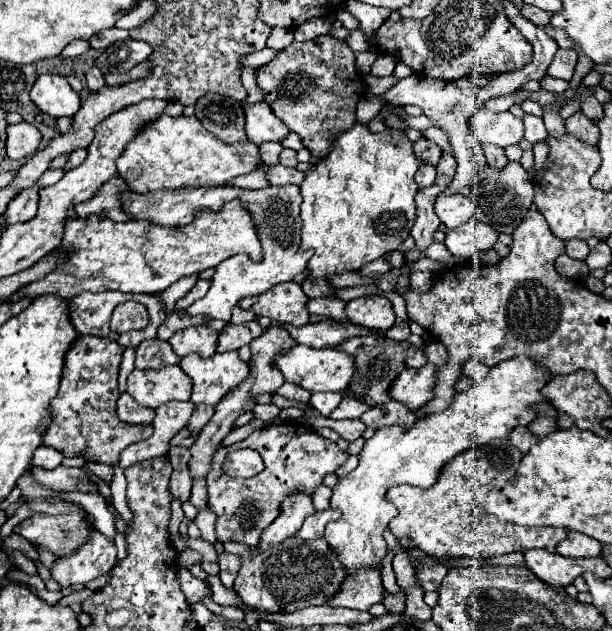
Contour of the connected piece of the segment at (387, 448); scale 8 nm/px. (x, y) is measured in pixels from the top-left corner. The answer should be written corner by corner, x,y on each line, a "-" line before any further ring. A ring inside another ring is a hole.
516,356
490,368
488,376
476,380
466,392
458,392
448,410
418,420
410,430
402,426
384,426
376,430
358,454
358,468
340,478
332,488
330,506
340,510
342,516
336,522
328,522
324,540
336,552
348,576
360,568
382,570
382,560
388,554
382,534
394,518
392,504
384,500
388,488
398,484
428,488
436,482
442,466
456,454
472,446
484,446
492,438
508,438
510,430
516,426
528,426
534,420
534,410
530,406
544,400
540,390
548,380
550,376
530,358

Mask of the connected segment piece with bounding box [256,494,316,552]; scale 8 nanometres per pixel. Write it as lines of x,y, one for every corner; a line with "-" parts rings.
292,494
282,502
280,516
262,532
262,538
256,546
256,552
266,552
268,548
284,542
286,538
294,536
296,530
300,530
300,524
306,516
310,516
314,510
312,496
308,494

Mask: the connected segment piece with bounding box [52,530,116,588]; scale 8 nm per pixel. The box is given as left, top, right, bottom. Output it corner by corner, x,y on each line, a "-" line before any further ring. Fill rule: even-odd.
98,530
92,532
92,540
82,546
70,558
60,558
52,566
52,578
62,586
86,584
110,572
116,564
116,546

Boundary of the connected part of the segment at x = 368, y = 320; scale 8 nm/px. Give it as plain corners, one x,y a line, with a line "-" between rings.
378,294
362,296
348,302
346,316
352,324
360,324
366,328
382,330
382,332
392,328
396,322
392,302
386,296
378,296

